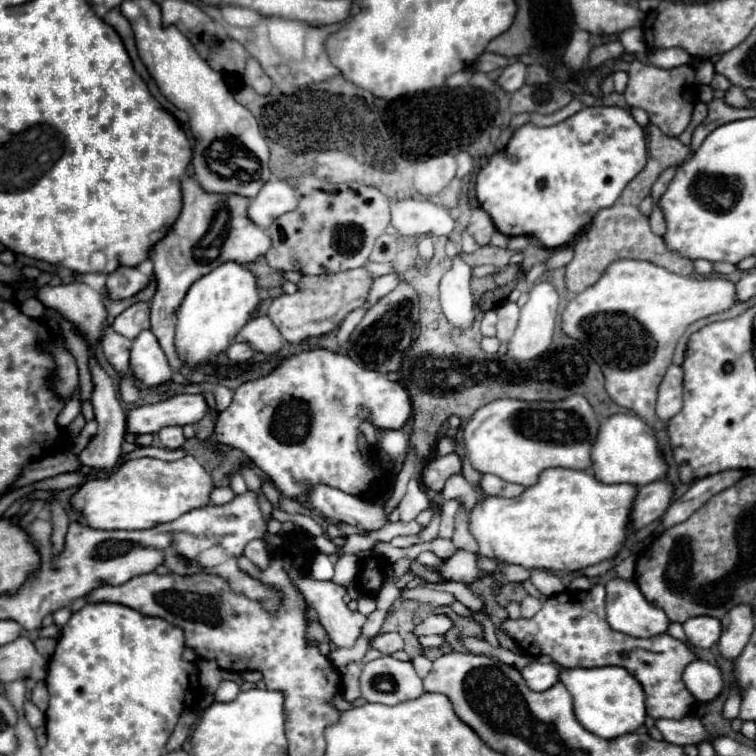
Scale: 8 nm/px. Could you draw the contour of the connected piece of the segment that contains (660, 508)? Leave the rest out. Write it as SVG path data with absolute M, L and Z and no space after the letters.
M666 480L646 484L638 488L638 496L632 510L632 528L640 530L642 526L648 526L662 518L666 508L672 504L674 486Z

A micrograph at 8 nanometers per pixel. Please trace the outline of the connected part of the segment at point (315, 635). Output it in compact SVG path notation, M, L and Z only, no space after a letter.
M310 622L308 626L308 642L310 644L320 644L326 638L326 632L320 622Z

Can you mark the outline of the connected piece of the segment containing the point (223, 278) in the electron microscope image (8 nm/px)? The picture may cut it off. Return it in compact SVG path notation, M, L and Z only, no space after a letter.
M228 260L196 280L178 310L176 326L176 350L186 366L196 366L198 362L206 362L224 352L232 344L238 330L252 318L258 302L256 274L240 262Z

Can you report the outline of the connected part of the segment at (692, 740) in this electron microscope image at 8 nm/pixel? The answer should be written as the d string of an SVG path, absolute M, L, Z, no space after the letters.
M686 716L682 720L656 720L656 728L662 732L664 740L670 744L700 744L706 740L706 728L696 716Z

